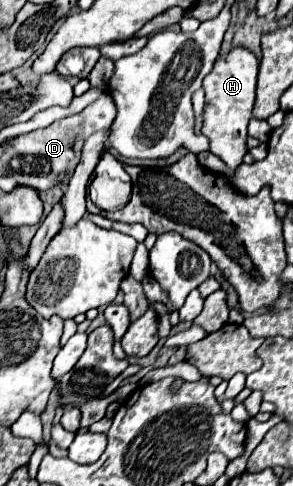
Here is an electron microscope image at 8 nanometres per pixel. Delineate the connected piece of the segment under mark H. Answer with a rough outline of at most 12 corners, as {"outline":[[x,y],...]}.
{"outline":[[240,46],[204,78],[202,134],[232,182],[258,60]]}

